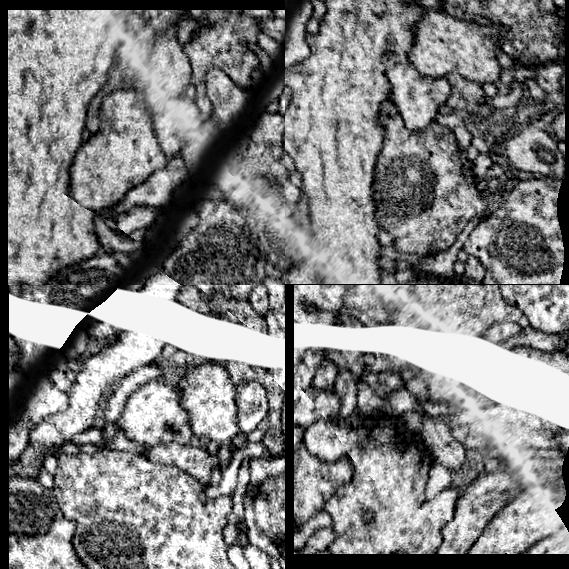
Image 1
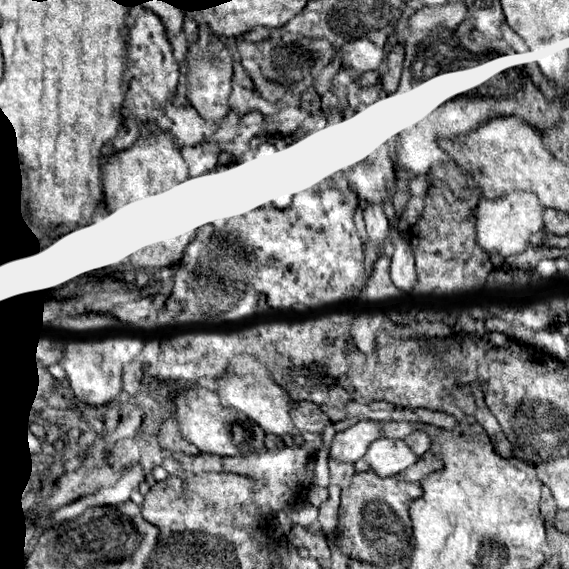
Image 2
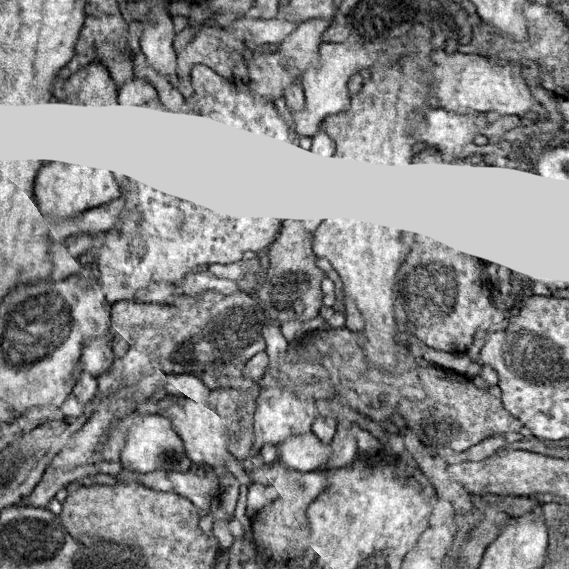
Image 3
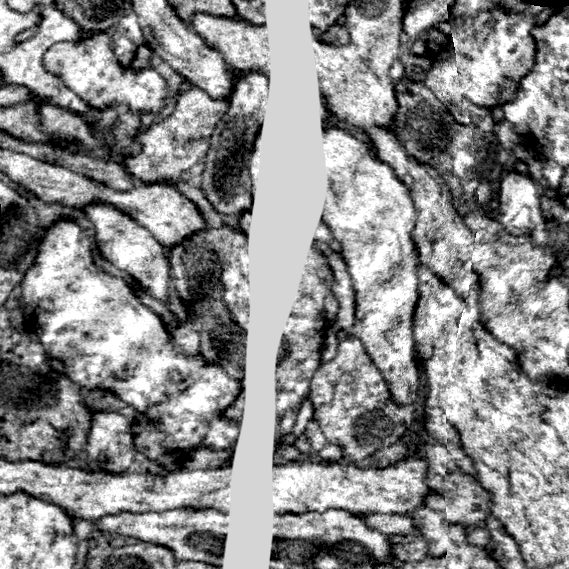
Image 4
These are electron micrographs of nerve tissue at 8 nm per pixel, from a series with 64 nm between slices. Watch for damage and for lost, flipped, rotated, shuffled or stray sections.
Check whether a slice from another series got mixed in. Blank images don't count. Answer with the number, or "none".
4

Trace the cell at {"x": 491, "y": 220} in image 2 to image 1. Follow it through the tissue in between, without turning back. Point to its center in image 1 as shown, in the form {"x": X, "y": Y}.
{"x": 414, "y": 97}

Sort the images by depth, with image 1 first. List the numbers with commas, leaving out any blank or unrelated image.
1, 3, 2

